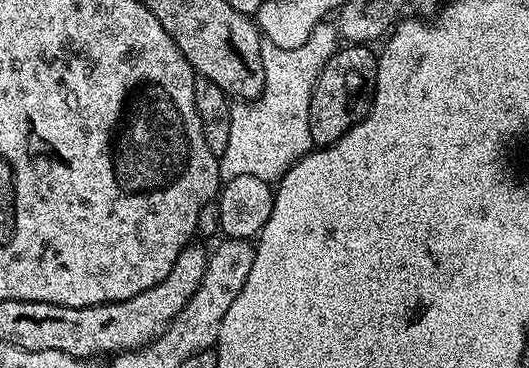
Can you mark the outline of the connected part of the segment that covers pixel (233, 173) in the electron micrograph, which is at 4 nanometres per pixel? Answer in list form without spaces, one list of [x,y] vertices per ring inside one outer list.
[[[327,24],[315,25],[309,39],[300,45],[279,47],[277,43],[264,40],[261,47],[261,63],[265,71],[263,90],[258,97],[231,107],[229,143],[219,158],[219,175],[224,182],[241,175],[278,182],[289,166],[312,152],[309,103],[325,63],[329,63],[337,48],[336,26]]]

